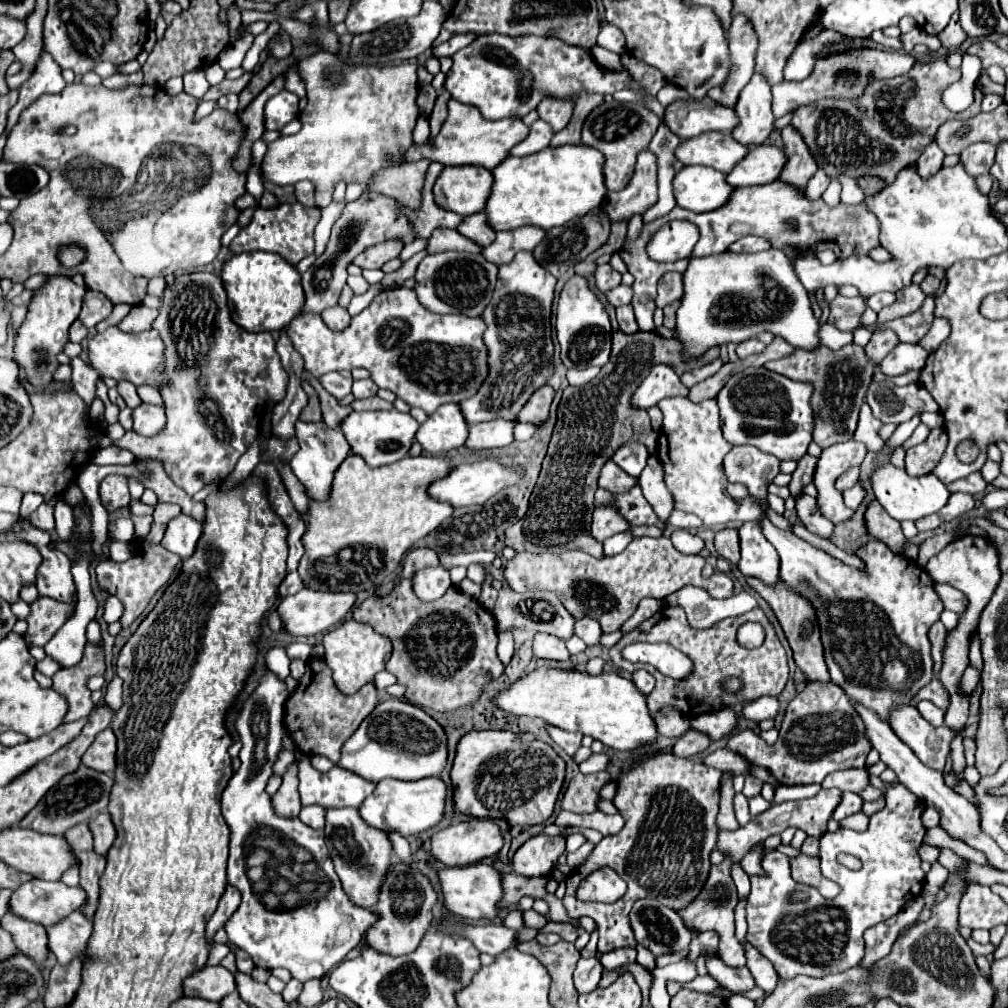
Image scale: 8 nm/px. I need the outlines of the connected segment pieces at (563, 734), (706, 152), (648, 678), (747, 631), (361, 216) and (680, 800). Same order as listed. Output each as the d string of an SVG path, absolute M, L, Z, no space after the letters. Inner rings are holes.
M547 727L547 729L549 729L551 739L553 739L569 757L573 757L573 755L577 753L577 749L581 747L581 737L583 737L583 733L567 733L567 731L559 729L559 727Z
M709 131L697 137L685 139L677 145L675 157L683 165L705 165L721 173L729 173L739 159L743 159L747 147L731 139L729 133Z
M639 669L639 671L633 673L633 683L635 683L637 689L639 689L641 693L645 693L645 695L649 695L649 693L653 691L653 687L655 687L653 675L647 673L647 671L643 671L643 669Z
M747 622L739 627L739 633L737 633L737 641L743 645L743 647L759 647L765 639L765 633L763 627L759 623Z
M365 191L357 201L349 203L341 217L335 221L333 229L331 229L331 239L327 243L327 249L321 257L317 257L317 261L313 263L313 267L309 267L309 271L303 273L303 291L305 291L305 305L301 309L301 313L323 313L327 307L335 307L337 299L341 295L341 289L345 285L347 279L347 271L345 267L351 263L351 259L355 255L359 255L361 251L365 251L367 247L387 241L387 239L403 239L405 243L413 241L415 235L409 227L409 221L395 209L397 201L379 193L369 193Z
M647 751L633 765L623 767L617 777L613 805L625 819L625 827L611 837L603 837L591 855L567 879L563 905L571 917L591 917L597 923L597 950L607 953L621 947L635 947L629 925L629 911L637 899L655 897L671 909L683 909L697 897L707 881L709 853L717 843L715 817L719 811L719 787L723 771L707 767L703 757L673 759L667 753ZM601 867L615 869L627 883L627 893L615 903L577 901L575 891L585 875Z

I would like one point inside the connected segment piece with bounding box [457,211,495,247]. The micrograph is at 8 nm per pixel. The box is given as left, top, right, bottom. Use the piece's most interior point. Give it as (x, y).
(474, 227)

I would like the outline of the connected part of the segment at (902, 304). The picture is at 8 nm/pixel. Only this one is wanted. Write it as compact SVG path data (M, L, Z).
M919 285L905 287L903 291L897 293L897 301L891 307L881 309L877 315L877 321L873 325L867 325L867 329L875 329L877 325L883 325L885 321L891 321L895 317L905 317L905 315L917 311L923 305L923 299L925 299L925 293L921 291Z

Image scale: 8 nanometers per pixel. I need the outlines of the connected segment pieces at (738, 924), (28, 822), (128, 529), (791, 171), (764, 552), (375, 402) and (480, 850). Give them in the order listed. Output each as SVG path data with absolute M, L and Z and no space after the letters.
M747 900L740 901L735 907L735 935L740 943L746 940L747 936L747 922L745 907Z
M79 765L75 773L65 775L49 793L43 795L43 799L23 817L19 823L21 829L33 829L37 833L55 833L61 835L67 829L71 829L77 823L87 823L91 817L107 809L109 803L109 791L113 785L113 777L93 771L85 765Z
M129 519L111 521L109 529L107 529L107 535L113 541L131 541L133 539L133 523Z
M785 127L781 131L783 137L783 145L785 145L785 169L781 171L779 181L789 181L789 185L793 185L795 189L805 189L809 179L815 175L817 171L817 163L811 157L805 141L801 139L801 135L793 129L793 127Z
M747 521L739 529L740 561L739 571L745 577L757 577L765 585L777 585L779 575L779 557L775 547L765 539L763 527L759 521Z
M369 397L369 399L355 399L351 407L353 411L381 411L381 409L393 409L393 403L383 401L379 397Z
M467 819L431 837L431 855L443 865L469 865L485 857L495 857L503 847L499 827L489 819Z

